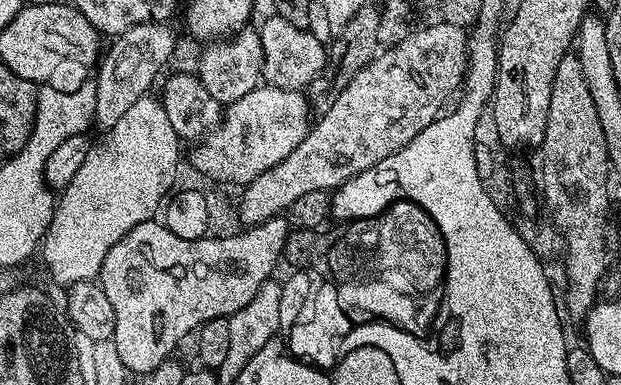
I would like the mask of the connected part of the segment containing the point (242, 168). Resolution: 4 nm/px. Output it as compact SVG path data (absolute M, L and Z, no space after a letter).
M263 82L243 98L237 99L232 104L226 105L223 121L220 122L219 128L215 128L195 149L191 152L191 164L203 176L208 176L211 180L224 180L227 184L239 184L245 186L257 178L257 174L265 174L281 158L289 158L293 150L306 136L307 131L313 123L311 108L307 105L307 100L303 97L304 93L297 88L278 88L272 84Z

